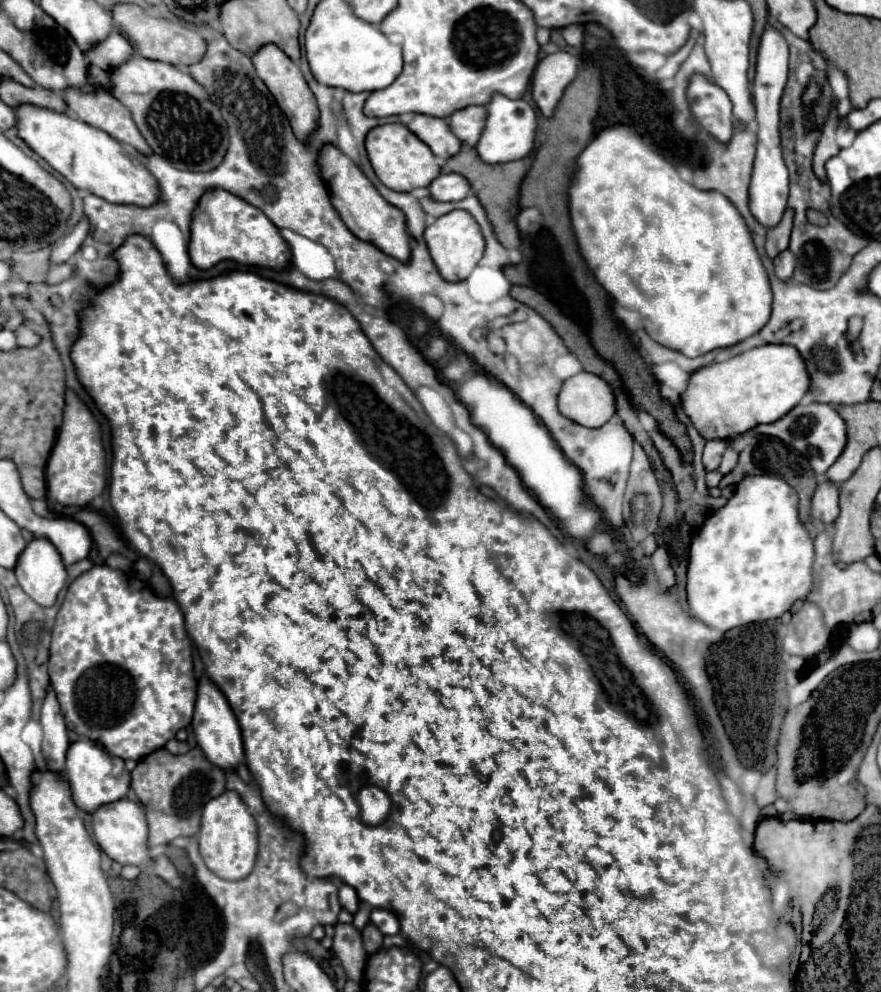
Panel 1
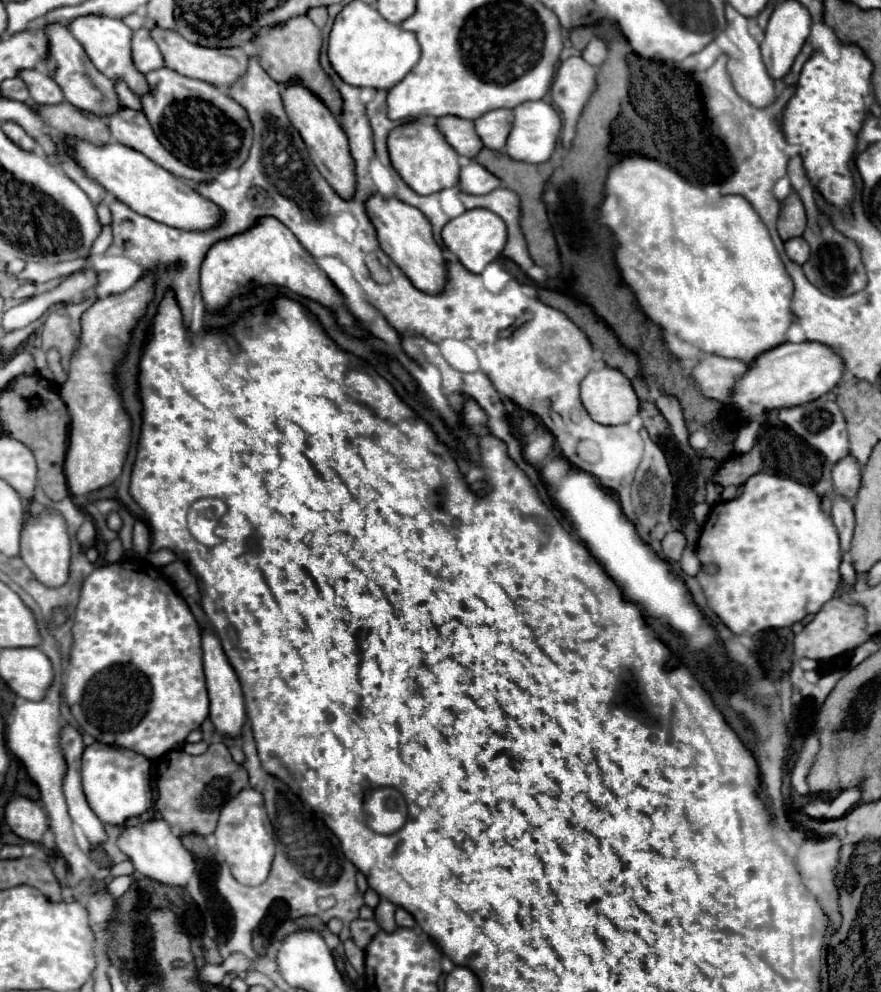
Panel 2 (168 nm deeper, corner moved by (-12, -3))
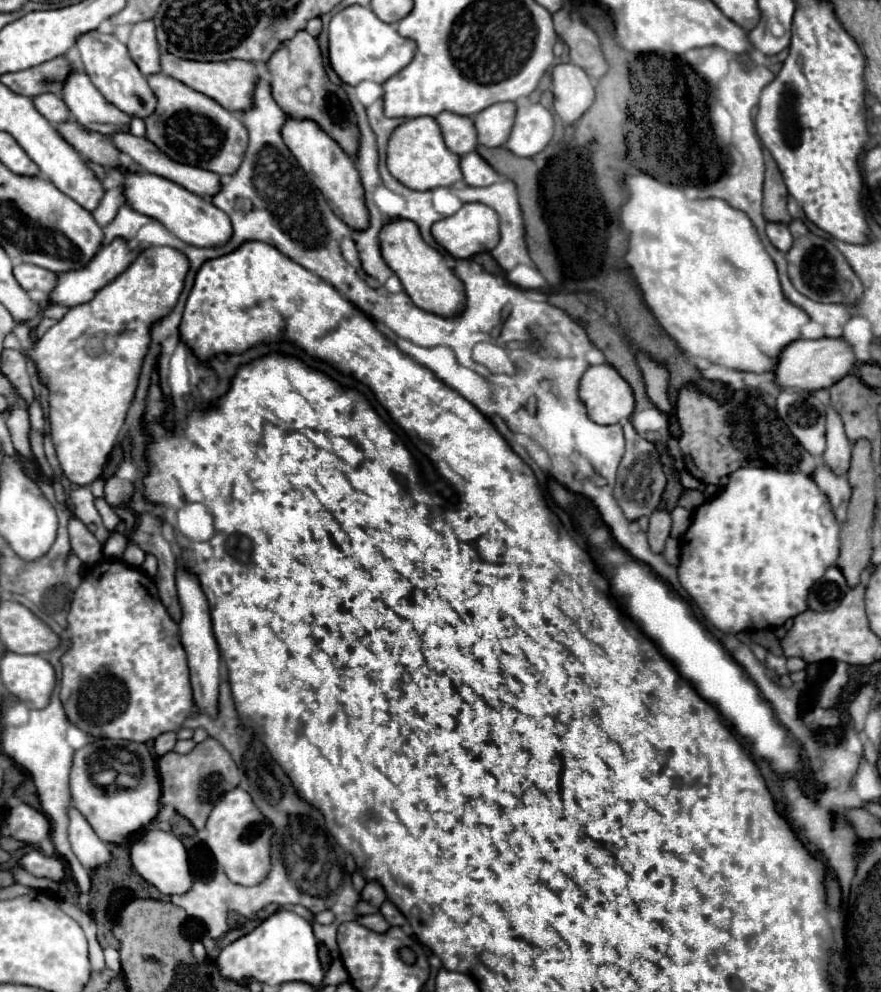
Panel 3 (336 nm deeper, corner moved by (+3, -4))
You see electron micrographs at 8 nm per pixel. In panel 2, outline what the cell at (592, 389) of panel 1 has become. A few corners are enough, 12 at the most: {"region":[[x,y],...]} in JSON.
{"region":[[610,367],[586,375],[592,421],[622,425],[638,413],[630,381]]}

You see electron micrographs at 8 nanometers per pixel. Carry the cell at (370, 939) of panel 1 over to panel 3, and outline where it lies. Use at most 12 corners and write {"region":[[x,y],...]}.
{"region":[[367,882],[363,900],[379,906],[387,894],[379,882]]}

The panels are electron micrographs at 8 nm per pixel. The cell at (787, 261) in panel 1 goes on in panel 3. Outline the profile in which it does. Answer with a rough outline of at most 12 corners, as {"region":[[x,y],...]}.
{"region":[[767,222],[767,236],[773,246],[787,252],[793,244],[783,222]]}

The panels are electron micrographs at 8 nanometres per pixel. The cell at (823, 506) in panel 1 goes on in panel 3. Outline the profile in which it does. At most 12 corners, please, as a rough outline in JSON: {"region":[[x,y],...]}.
{"region":[[833,406],[827,408],[827,450],[823,462],[845,474],[851,440]]}

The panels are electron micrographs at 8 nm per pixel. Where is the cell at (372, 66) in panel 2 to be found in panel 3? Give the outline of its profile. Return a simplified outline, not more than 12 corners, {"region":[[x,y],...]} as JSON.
{"region":[[371,8],[329,24],[329,62],[345,84],[385,82],[417,44]]}

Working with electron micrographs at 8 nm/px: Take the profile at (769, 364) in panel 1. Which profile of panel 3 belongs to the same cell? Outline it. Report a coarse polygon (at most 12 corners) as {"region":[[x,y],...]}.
{"region":[[845,338],[795,340],[777,384],[831,388],[855,366]]}

